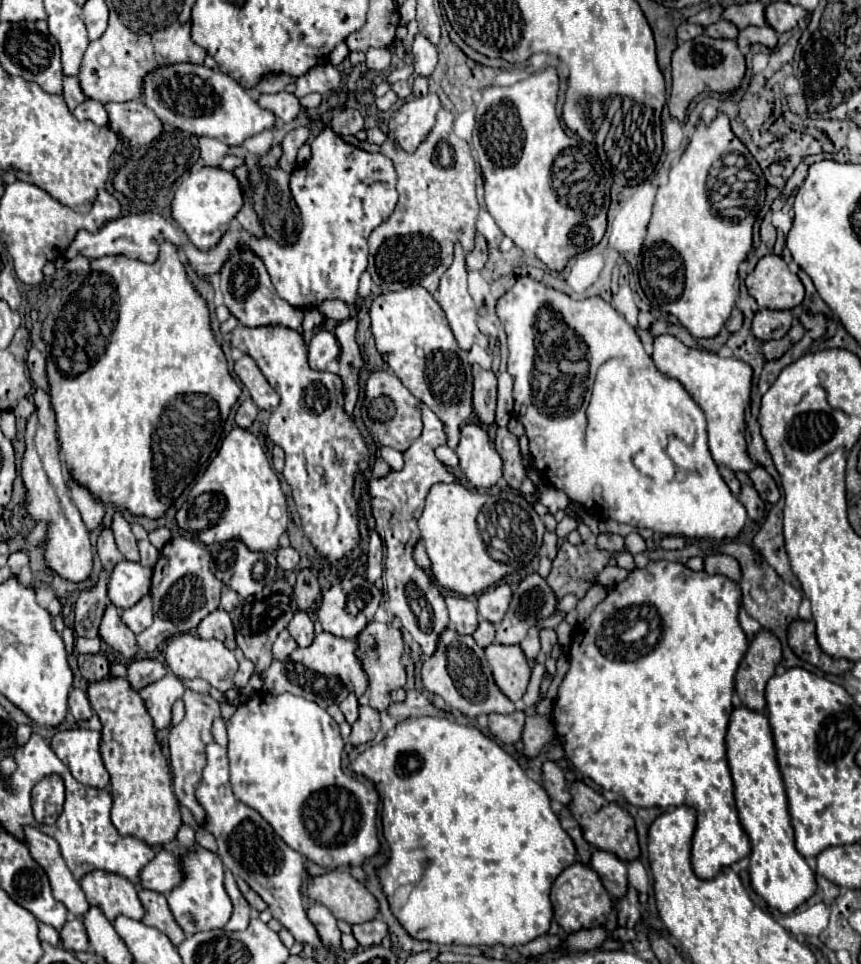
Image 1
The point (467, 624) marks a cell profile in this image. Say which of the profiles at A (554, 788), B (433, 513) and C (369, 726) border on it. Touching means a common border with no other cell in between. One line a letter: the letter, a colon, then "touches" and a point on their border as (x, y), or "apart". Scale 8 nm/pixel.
A: apart
B: touches (460, 594)
C: apart

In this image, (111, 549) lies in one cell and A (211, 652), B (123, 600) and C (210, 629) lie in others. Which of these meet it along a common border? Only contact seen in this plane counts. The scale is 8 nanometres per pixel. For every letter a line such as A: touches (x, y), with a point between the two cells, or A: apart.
A: apart
B: touches (114, 566)
C: apart

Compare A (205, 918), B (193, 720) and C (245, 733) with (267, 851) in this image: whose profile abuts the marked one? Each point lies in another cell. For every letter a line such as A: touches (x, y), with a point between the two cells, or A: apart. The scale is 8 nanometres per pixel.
A: touches (220, 859)
B: touches (200, 782)
C: touches (258, 811)

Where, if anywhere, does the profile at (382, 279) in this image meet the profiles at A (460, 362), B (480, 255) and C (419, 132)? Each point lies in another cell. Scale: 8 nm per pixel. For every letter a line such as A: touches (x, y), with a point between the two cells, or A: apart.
A: touches (422, 287)
B: touches (473, 243)
C: touches (421, 139)

